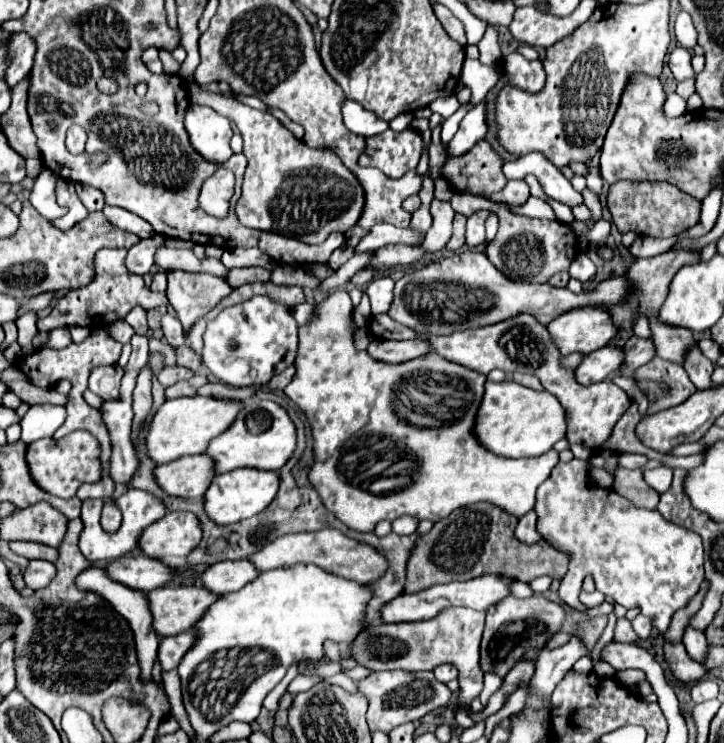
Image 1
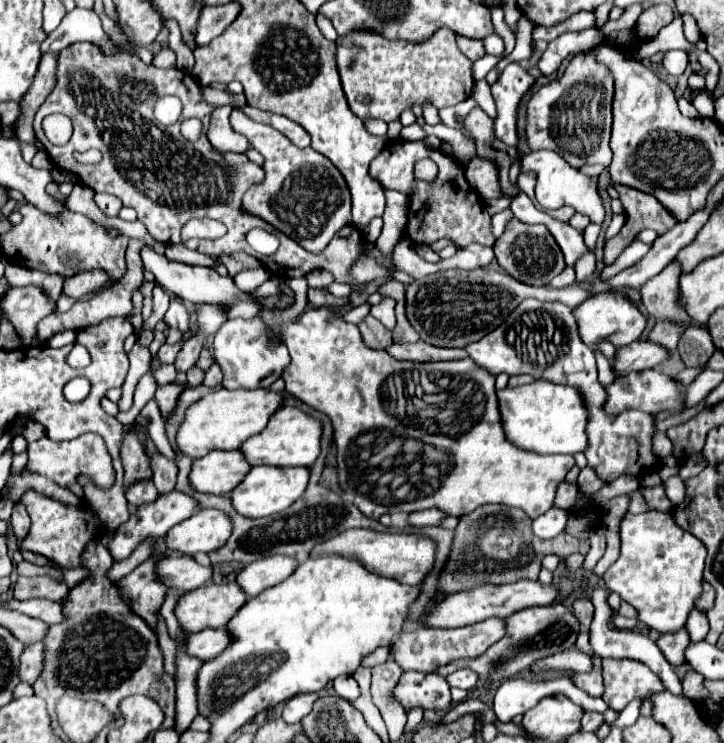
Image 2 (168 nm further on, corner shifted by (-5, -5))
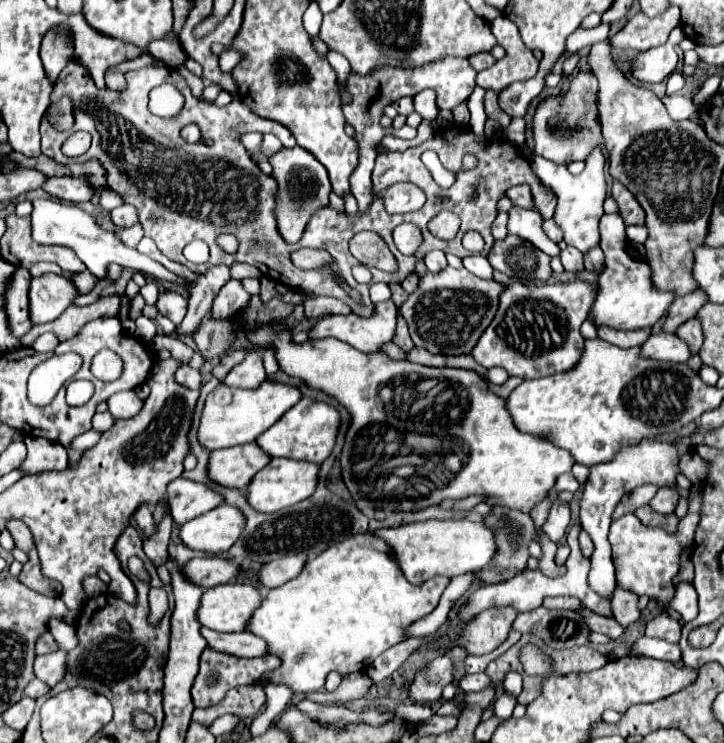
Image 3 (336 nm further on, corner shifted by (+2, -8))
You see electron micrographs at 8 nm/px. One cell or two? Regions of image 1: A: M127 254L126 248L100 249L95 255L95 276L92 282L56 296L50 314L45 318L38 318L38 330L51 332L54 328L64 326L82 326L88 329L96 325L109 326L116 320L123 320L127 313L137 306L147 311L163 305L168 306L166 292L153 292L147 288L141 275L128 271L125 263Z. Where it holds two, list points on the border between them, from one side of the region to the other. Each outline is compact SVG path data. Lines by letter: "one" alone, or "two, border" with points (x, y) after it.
A: one

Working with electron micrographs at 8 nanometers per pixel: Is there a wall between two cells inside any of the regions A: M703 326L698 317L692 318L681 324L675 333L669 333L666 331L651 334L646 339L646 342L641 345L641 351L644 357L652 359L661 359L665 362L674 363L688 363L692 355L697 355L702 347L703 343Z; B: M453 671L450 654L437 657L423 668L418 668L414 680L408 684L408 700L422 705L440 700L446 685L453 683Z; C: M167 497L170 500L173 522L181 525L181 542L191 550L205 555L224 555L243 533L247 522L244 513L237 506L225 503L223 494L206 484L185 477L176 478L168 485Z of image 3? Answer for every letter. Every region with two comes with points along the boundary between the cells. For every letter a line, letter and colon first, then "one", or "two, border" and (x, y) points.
A: two, border (674, 333), (687, 344), (692, 354)
B: one
C: two, border (224, 503), (220, 503), (181, 525)

